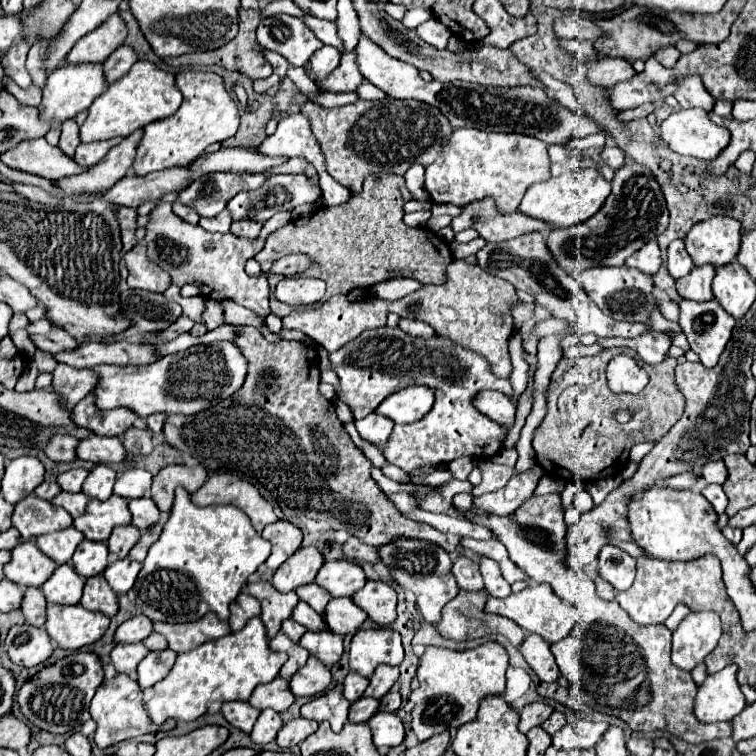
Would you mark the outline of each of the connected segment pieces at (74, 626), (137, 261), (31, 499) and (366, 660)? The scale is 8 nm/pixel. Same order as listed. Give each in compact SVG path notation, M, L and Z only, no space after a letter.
M81 604L75 606L47 606L45 630L57 648L79 650L91 642L97 642L109 628L111 618L101 612L85 610Z
M135 246L125 254L129 278L127 284L129 288L139 288L139 290L149 290L149 292L165 292L171 286L169 274L161 270L155 262L147 258L145 246Z
M29 494L19 504L15 504L13 512L13 526L23 538L31 540L47 532L69 528L71 522L73 518L63 508L57 508L51 502L37 498L35 494Z
M389 628L357 630L349 646L349 664L353 672L369 678L379 664L399 666L403 660L401 636Z

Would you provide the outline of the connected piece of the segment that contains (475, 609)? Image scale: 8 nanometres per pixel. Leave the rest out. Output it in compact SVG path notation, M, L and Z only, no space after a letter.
M461 590L457 594L457 598L453 598L445 608L443 608L443 618L441 622L435 626L439 630L439 634L443 638L449 638L449 640L475 640L475 638L483 638L487 634L503 634L515 648L519 648L525 640L525 630L521 630L521 626L517 626L515 622L511 622L509 618L503 618L503 616L493 616L493 614L485 614L483 612L483 606L485 606L485 598L487 598L487 592L481 590L481 592L465 592Z

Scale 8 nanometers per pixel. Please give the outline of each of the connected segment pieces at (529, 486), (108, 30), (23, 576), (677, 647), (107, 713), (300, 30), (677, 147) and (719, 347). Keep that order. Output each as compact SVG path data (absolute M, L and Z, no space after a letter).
M533 466L531 470L513 476L505 488L473 498L473 508L497 516L513 514L521 506L521 502L525 502L533 494L537 486L537 474L543 474L543 470Z
M113 14L105 24L89 32L71 48L71 52L67 54L67 64L105 62L105 58L109 58L109 54L123 44L125 36L125 22L119 18L119 14Z
M25 542L11 552L11 562L5 566L5 578L19 586L39 588L55 572L55 568L57 564L47 558L35 542Z
M691 612L673 632L671 660L677 668L691 672L717 648L721 638L721 620L713 612Z
M117 674L115 678L103 682L97 688L95 698L91 700L89 712L93 716L93 720L97 722L97 732L95 732L95 744L99 748L109 748L117 742L141 736L141 734L149 734L149 732L157 732L159 726L153 724L153 720L149 718L145 704L143 704L143 692L139 688L137 682L133 682L129 676L121 676Z
M277 14L263 18L257 28L257 42L273 52L279 52L291 66L305 66L315 50L323 46L301 18Z
M689 108L673 112L659 126L661 140L677 154L713 160L729 144L729 130L713 124L705 110Z
M681 300L677 324L681 326L681 332L687 336L689 348L699 356L703 366L713 368L713 364L719 362L719 356L731 338L735 320L729 318L729 314L725 314L717 300Z

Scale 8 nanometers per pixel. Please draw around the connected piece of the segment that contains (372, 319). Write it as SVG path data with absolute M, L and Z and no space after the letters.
M453 260L447 268L447 282L441 286L421 286L417 292L395 300L385 302L379 298L369 298L361 302L345 302L345 308L353 308L355 316L355 336L365 328L385 326L385 318L394 312L401 318L415 318L427 322L439 336L453 340L455 344L473 350L489 360L491 372L501 378L509 378L511 360L509 360L509 340L515 334L515 322L511 308L517 304L517 294L513 284L487 274L477 264L471 266L465 260Z

